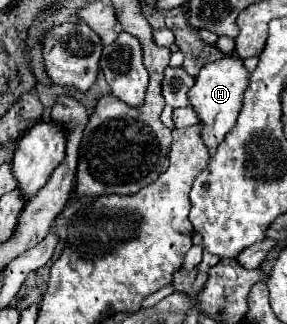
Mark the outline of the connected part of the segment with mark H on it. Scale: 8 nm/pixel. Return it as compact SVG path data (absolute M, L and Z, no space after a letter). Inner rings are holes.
M226 56L222 60L210 62L196 76L196 84L188 92L188 100L194 108L194 112L198 114L198 120L202 126L200 136L202 136L208 152L216 152L216 148L224 140L226 132L234 126L234 120L238 116L238 108L242 106L242 96L244 96L248 80L250 80L250 74L242 66L242 60L238 60L236 56Z

